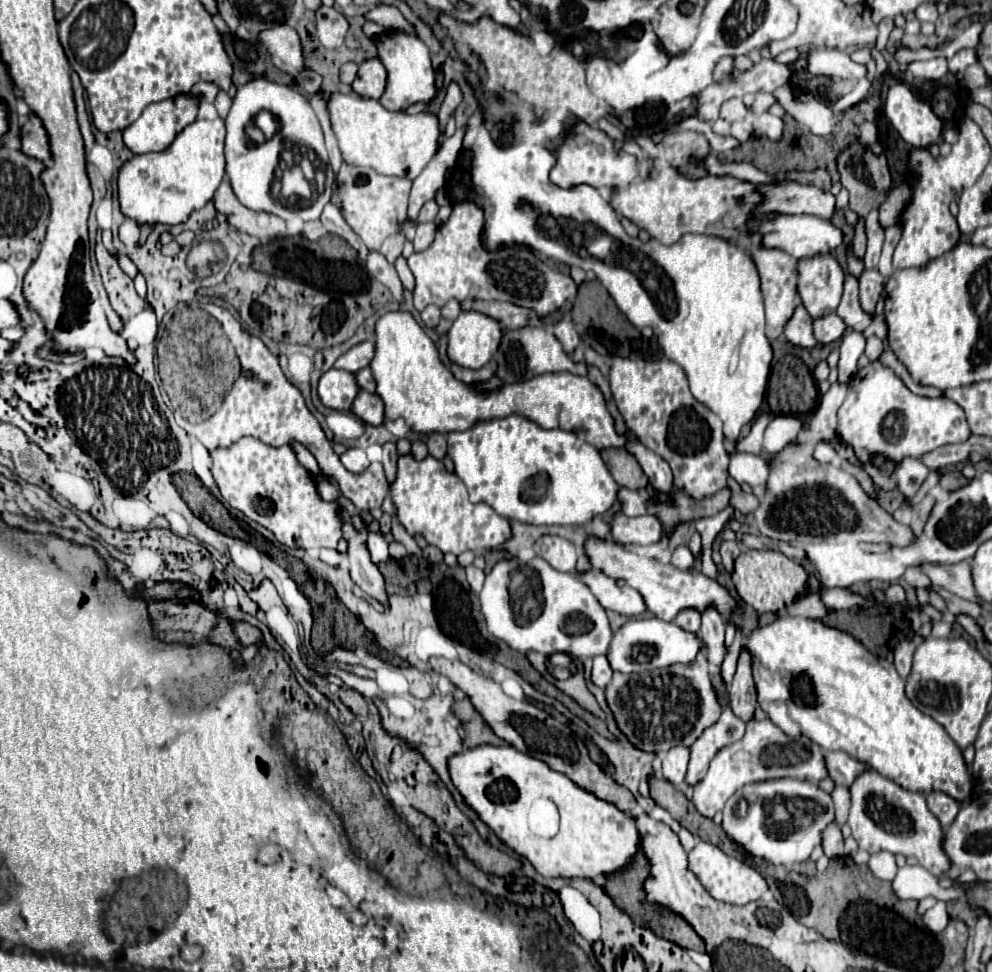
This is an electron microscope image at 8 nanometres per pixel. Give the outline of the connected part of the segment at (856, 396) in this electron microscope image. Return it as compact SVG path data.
M880 361L870 363L848 383L848 395L838 409L838 435L868 465L872 455L882 455L894 463L906 457L920 459L924 453L942 445L962 443L970 437L964 411L958 403L946 399L946 391L938 399L914 395L888 367Z

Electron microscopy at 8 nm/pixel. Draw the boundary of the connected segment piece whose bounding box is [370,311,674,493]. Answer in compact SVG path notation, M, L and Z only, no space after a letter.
M390 311L376 321L376 345L374 357L370 361L372 377L376 381L376 393L384 401L384 417L396 421L402 417L412 431L432 435L432 433L452 433L466 431L478 421L488 421L494 417L508 417L512 413L524 415L542 429L564 429L572 431L578 439L594 445L596 449L606 447L626 447L640 463L650 485L660 493L672 491L672 471L668 463L646 449L632 435L618 435L614 429L614 419L606 409L606 401L600 389L580 375L568 371L536 375L522 383L506 383L500 389L478 389L458 381L452 371L440 361L434 341L416 323L410 311Z

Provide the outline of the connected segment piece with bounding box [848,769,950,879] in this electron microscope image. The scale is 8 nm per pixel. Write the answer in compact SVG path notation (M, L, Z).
M866 769L862 771L856 781L850 785L850 817L848 817L848 825L852 829L852 837L856 839L858 847L868 851L868 853L878 853L878 851L890 851L894 855L904 855L904 857L916 857L918 863L924 867L918 868L919 872L914 869L914 879L916 873L924 873L930 871L932 875L940 875L944 871L948 871L950 861L946 859L946 853L942 851L942 827L938 827L938 819L934 819L934 815L930 815L930 809L926 807L926 799L922 793L912 793L900 785L896 785L894 781L882 777L878 771L874 769Z

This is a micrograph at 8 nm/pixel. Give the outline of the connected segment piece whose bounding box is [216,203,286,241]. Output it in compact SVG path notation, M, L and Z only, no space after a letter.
M216 203L216 209L220 213L224 213L228 223L234 225L238 231L254 235L260 241L270 241L278 235L284 235L284 231L286 231L284 221L276 215L270 215L270 213L256 213L256 211L250 211L238 203L226 205L226 207L220 207L220 203Z

